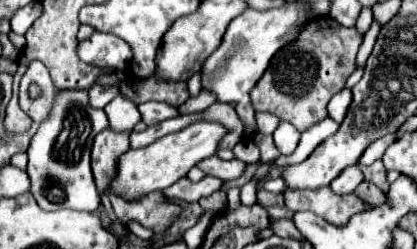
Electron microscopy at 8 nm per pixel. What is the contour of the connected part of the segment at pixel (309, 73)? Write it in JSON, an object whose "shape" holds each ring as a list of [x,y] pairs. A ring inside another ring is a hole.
{"shape":[[[320,16],[312,22],[308,22],[304,26],[304,30],[298,34],[296,40],[288,42],[284,48],[280,48],[270,66],[266,68],[264,76],[258,80],[258,84],[252,88],[250,98],[252,98],[252,106],[256,112],[270,112],[274,116],[278,116],[280,120],[286,120],[290,124],[294,124],[294,128],[298,132],[304,132],[306,128],[310,128],[312,124],[316,124],[318,120],[328,116],[328,102],[330,98],[340,92],[348,80],[348,76],[356,70],[356,54],[358,48],[362,44],[362,34],[358,32],[358,28],[346,28],[340,26],[336,20],[332,20],[330,16]]]}

